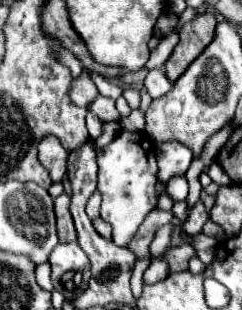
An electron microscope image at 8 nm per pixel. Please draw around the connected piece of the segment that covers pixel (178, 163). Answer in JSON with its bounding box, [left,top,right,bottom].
[156,142,192,196]

